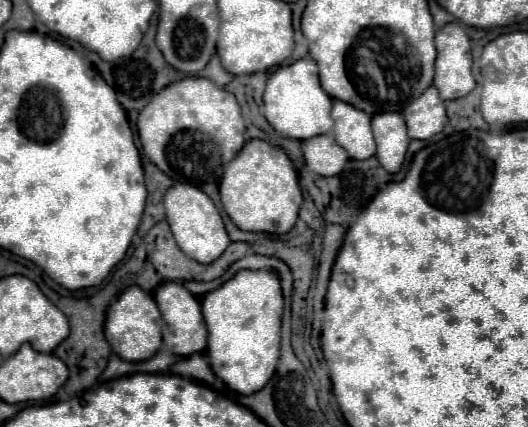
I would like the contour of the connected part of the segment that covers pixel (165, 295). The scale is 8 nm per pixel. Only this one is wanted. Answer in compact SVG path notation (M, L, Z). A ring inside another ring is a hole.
M162 283L156 291L154 291L154 299L156 305L162 313L162 319L168 327L162 327L162 341L164 347L180 357L188 357L192 353L204 351L206 349L206 327L204 327L204 319L200 315L200 301L184 289L182 283Z

